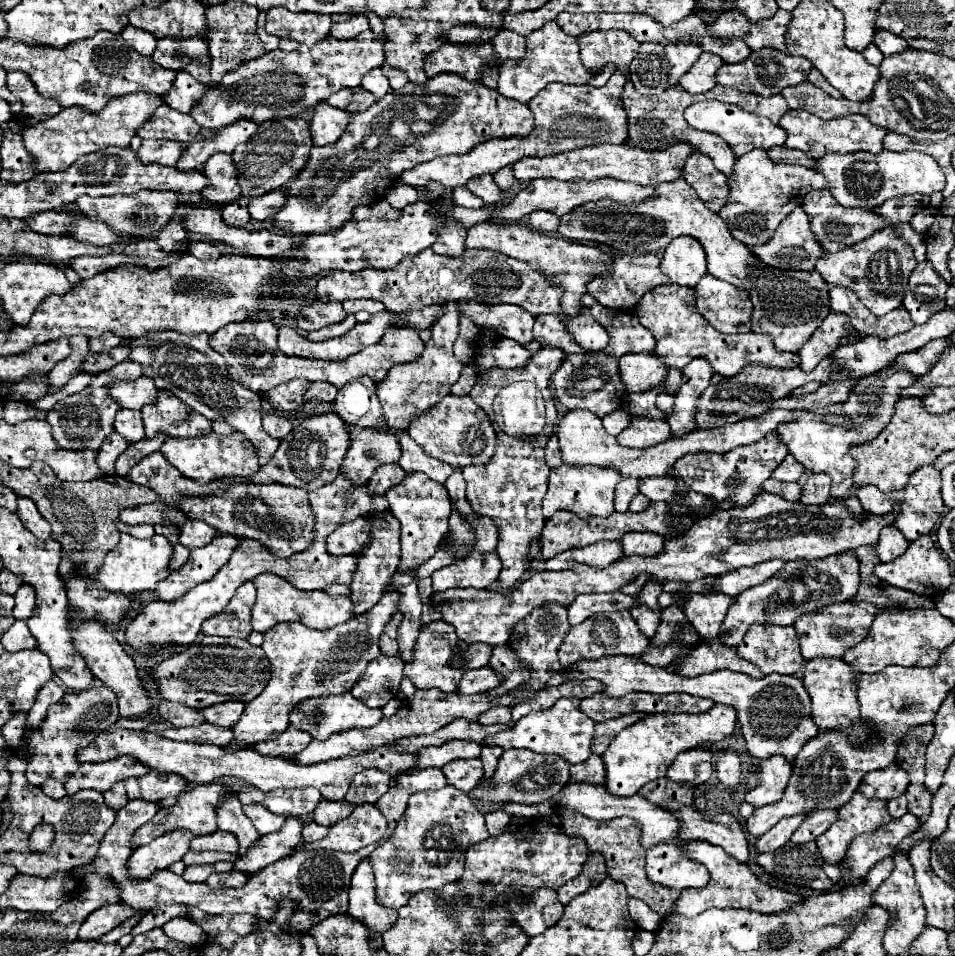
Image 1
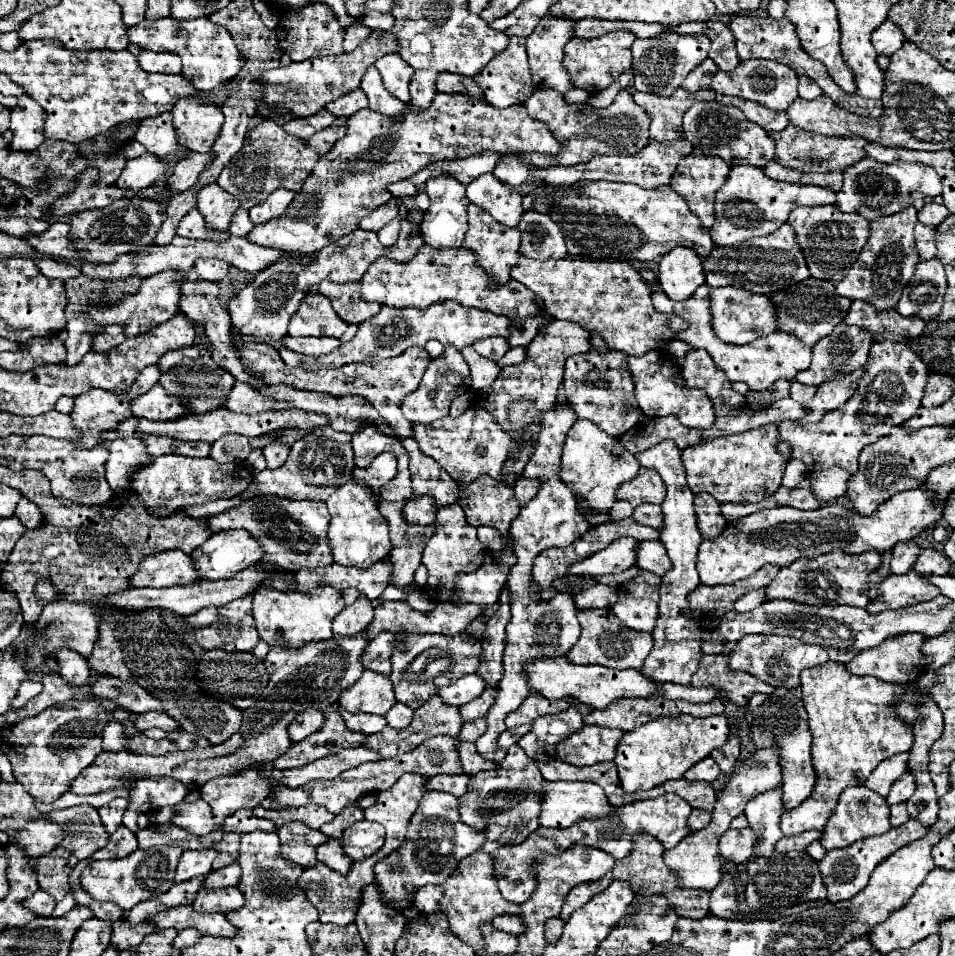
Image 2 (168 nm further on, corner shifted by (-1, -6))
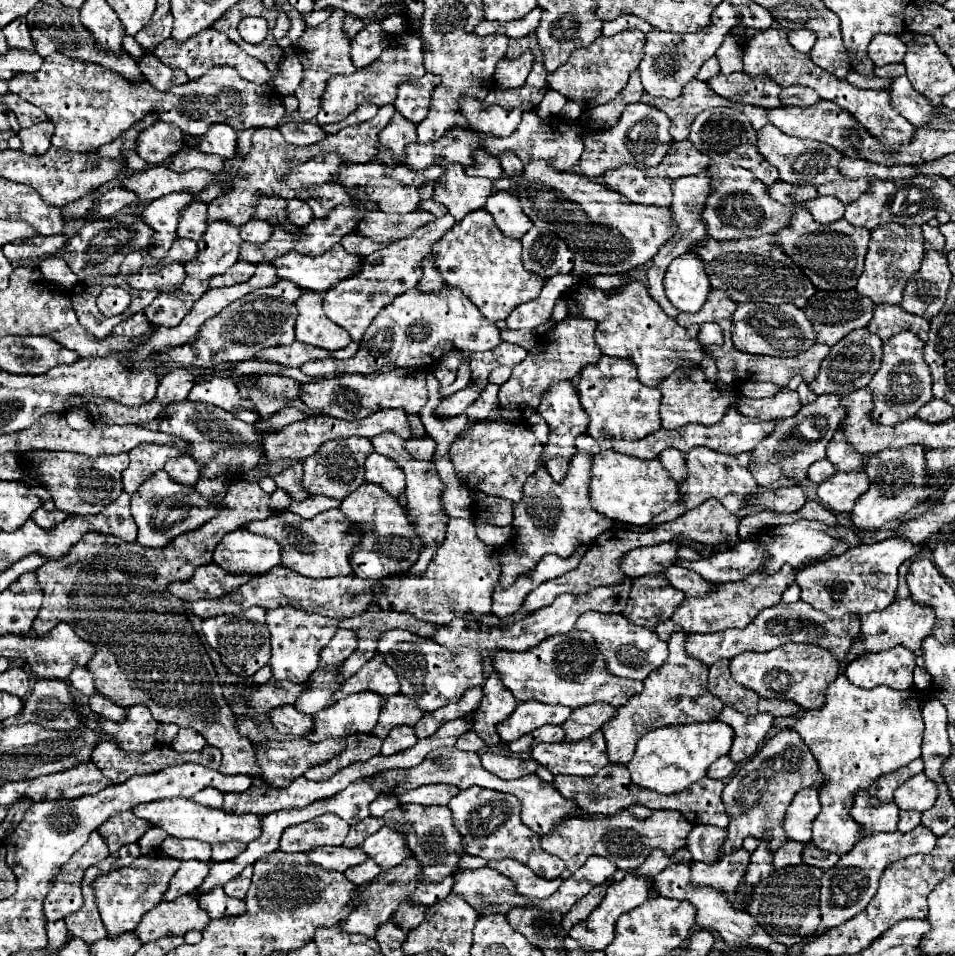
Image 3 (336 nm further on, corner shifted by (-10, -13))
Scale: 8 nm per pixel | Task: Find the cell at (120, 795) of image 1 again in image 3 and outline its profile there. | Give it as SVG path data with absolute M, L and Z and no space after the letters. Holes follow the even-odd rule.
M120 812L116 816L112 816L110 820L106 820L98 832L100 836L106 840L108 850L116 852L118 848L126 846L126 844L134 844L142 838L142 834L150 828L150 824L142 818L136 818L134 812Z

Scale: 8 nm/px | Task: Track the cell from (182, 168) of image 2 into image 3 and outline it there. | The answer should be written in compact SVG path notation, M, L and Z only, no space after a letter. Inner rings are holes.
M174 192L150 202L144 208L142 218L154 232L154 240L150 240L150 248L146 250L154 260L162 260L162 256L170 250L170 244L178 238L176 224L180 220L180 210L188 206L190 200L192 196L188 192Z

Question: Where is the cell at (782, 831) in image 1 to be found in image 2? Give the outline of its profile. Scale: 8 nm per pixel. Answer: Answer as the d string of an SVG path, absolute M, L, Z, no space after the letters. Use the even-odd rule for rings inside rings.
M827 661L813 669L801 671L803 703L809 713L809 729L813 733L813 767L817 771L815 795L799 807L781 815L781 831L785 837L799 835L809 829L825 829L841 791L849 785L861 785L871 771L885 759L911 749L913 731L893 711L893 703L903 693L901 685L879 681L877 677L851 675L845 665Z

